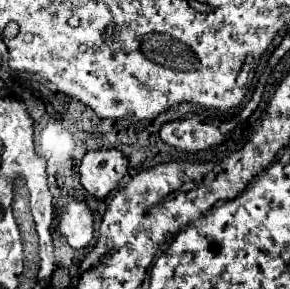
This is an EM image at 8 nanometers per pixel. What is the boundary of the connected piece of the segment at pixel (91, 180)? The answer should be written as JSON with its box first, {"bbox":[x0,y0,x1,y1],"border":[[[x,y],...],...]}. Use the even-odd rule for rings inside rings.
{"bbox":[80,150,128,200],"border":[[[118,150],[88,152],[80,164],[80,180],[88,194],[102,200],[118,188],[128,170],[128,160]]]}

